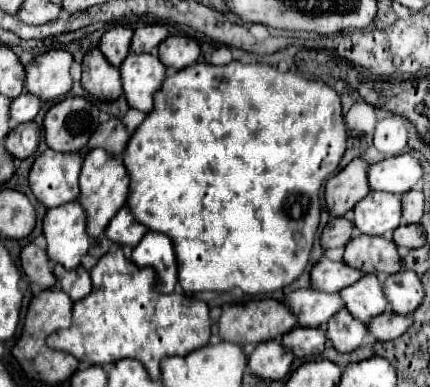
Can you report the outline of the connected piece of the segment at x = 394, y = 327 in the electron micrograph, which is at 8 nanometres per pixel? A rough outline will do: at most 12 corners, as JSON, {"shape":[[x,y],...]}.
{"shape":[[384,312],[370,320],[370,334],[394,340],[410,328],[412,316]]}

